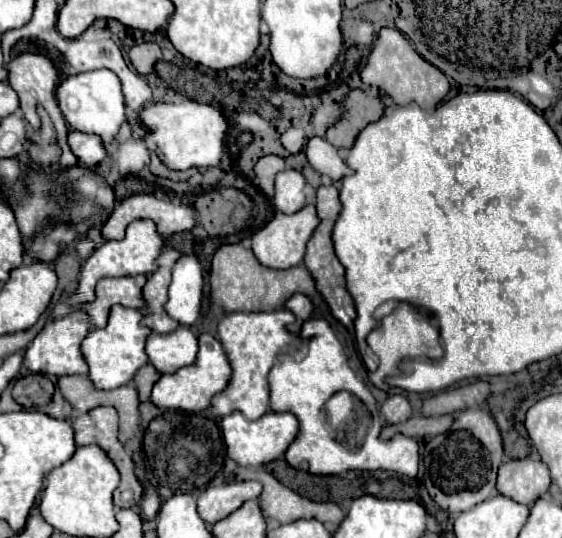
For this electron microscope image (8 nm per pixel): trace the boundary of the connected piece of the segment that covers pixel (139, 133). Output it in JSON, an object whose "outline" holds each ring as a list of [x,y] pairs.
{"outline":[[[128,118],[128,124],[132,128],[132,138],[136,140],[144,140],[148,136],[148,126],[144,126],[138,118]]]}

